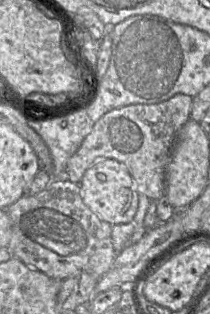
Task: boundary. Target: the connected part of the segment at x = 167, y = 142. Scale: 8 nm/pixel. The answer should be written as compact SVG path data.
M176 94L160 103L133 104L108 111L96 121L91 132L67 160L65 178L78 184L93 163L111 158L126 166L139 194L158 200L165 195L165 166L179 131L190 119L192 98Z

